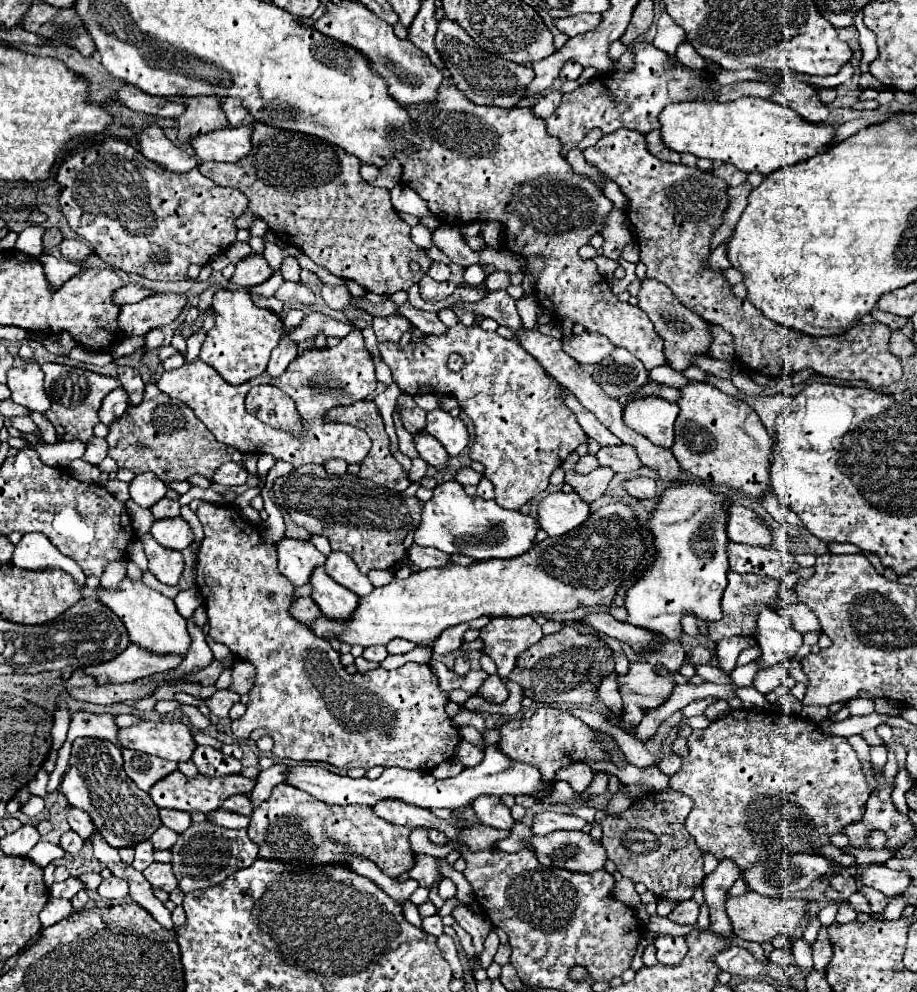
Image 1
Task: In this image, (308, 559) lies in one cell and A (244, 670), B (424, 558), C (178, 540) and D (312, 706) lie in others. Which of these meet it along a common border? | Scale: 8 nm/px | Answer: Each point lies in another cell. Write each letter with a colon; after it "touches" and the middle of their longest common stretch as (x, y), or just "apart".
A: apart
B: apart
C: apart
D: touches (282, 571)

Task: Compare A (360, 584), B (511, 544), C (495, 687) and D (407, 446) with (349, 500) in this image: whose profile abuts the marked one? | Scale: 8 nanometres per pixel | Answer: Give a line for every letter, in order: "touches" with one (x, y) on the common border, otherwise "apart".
A: touches (352, 559)
B: touches (420, 517)
C: apart
D: apart

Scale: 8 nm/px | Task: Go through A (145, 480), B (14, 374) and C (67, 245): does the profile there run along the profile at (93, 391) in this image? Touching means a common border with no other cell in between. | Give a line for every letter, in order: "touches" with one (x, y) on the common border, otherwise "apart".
A: apart
B: touches (45, 388)
C: apart

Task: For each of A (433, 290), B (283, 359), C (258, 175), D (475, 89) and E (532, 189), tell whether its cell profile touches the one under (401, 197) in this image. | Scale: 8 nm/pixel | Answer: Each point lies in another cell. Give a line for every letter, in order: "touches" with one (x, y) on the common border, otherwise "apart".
A: apart
B: apart
C: touches (391, 202)
D: apart
E: touches (419, 196)

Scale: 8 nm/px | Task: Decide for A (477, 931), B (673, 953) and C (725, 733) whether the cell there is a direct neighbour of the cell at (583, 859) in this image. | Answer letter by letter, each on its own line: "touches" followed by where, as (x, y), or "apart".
A: apart
B: apart
C: apart

